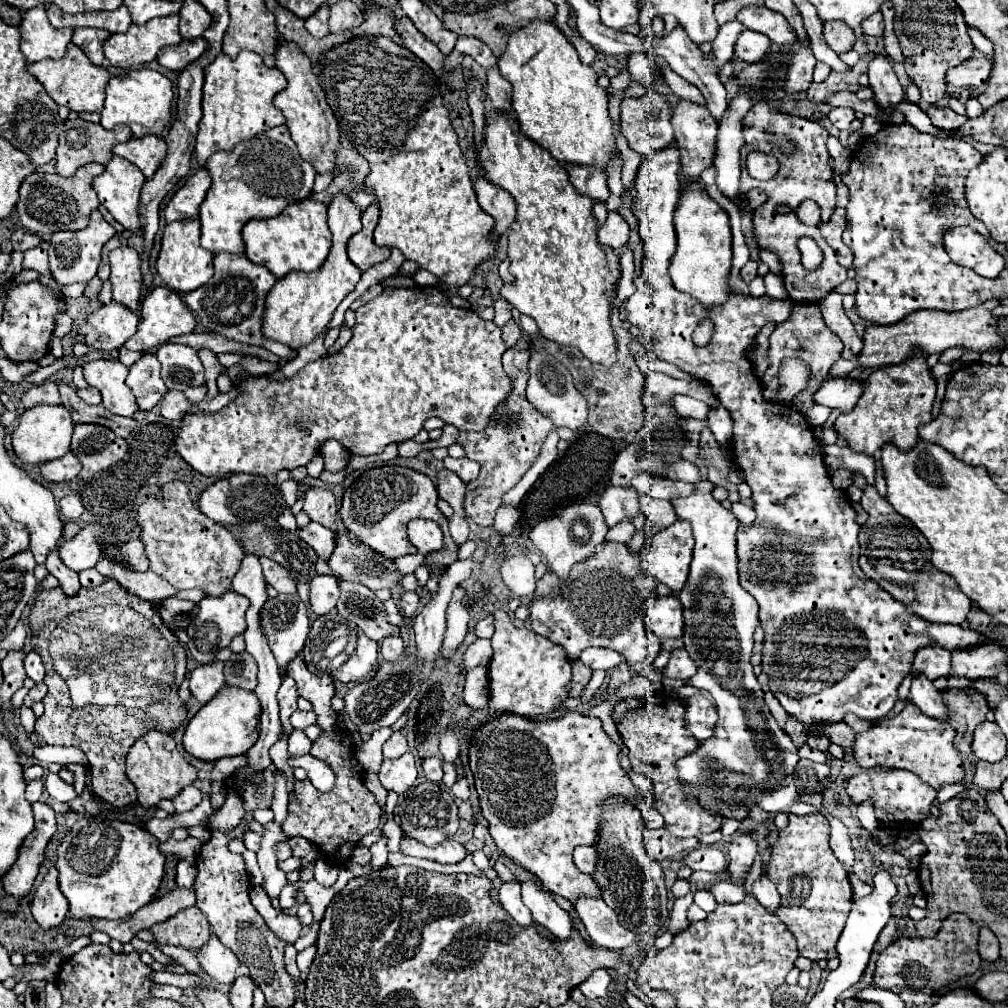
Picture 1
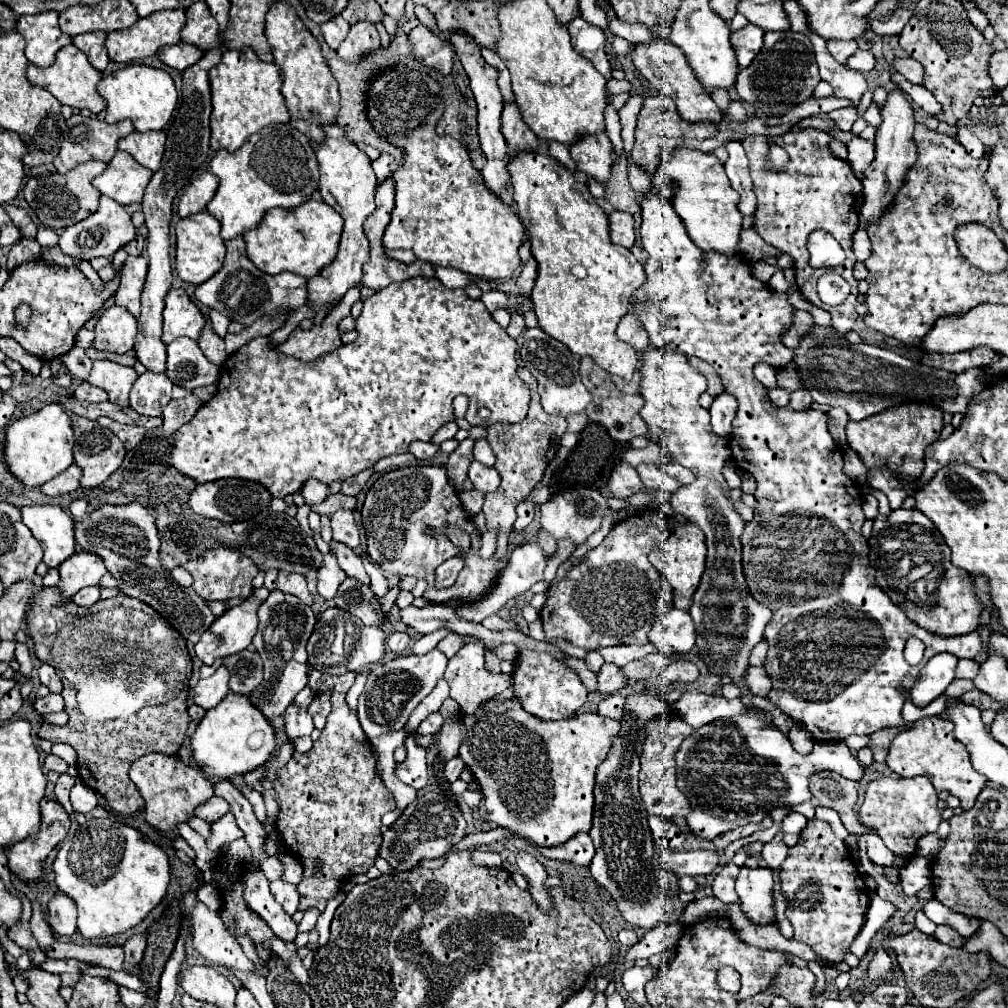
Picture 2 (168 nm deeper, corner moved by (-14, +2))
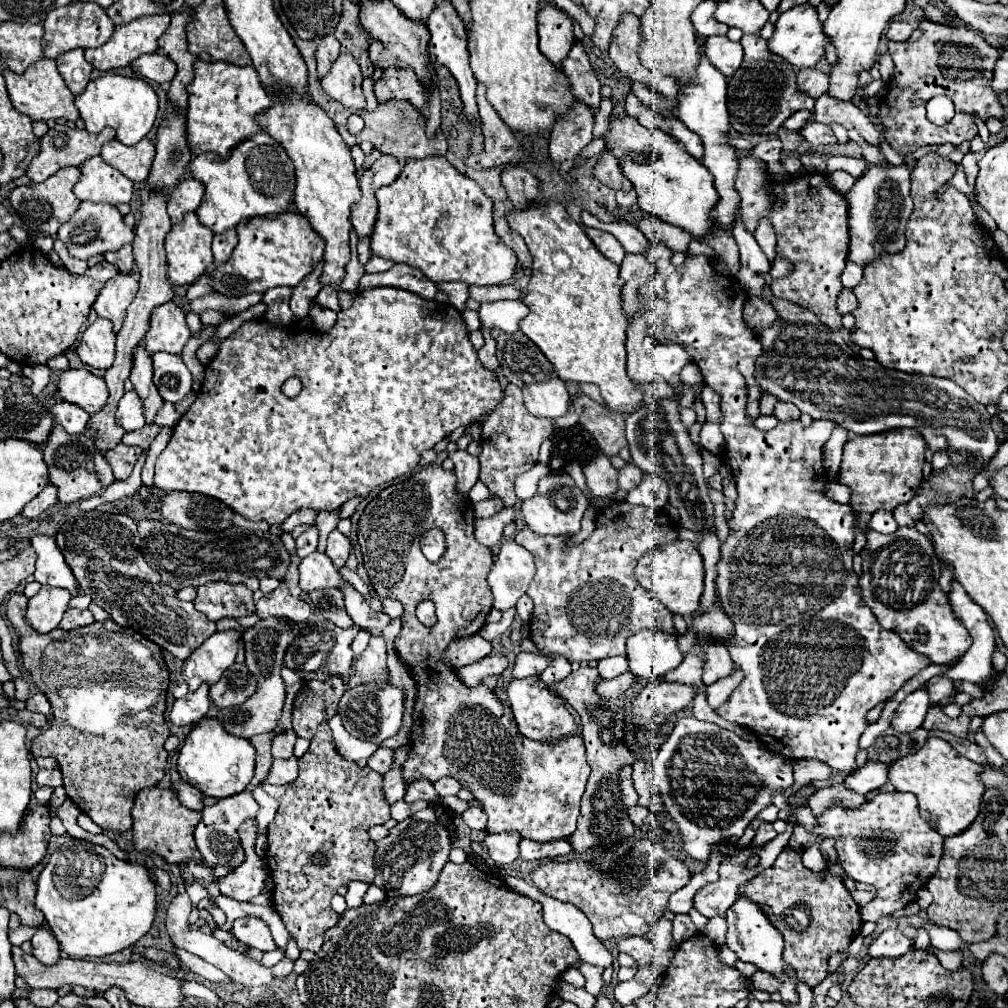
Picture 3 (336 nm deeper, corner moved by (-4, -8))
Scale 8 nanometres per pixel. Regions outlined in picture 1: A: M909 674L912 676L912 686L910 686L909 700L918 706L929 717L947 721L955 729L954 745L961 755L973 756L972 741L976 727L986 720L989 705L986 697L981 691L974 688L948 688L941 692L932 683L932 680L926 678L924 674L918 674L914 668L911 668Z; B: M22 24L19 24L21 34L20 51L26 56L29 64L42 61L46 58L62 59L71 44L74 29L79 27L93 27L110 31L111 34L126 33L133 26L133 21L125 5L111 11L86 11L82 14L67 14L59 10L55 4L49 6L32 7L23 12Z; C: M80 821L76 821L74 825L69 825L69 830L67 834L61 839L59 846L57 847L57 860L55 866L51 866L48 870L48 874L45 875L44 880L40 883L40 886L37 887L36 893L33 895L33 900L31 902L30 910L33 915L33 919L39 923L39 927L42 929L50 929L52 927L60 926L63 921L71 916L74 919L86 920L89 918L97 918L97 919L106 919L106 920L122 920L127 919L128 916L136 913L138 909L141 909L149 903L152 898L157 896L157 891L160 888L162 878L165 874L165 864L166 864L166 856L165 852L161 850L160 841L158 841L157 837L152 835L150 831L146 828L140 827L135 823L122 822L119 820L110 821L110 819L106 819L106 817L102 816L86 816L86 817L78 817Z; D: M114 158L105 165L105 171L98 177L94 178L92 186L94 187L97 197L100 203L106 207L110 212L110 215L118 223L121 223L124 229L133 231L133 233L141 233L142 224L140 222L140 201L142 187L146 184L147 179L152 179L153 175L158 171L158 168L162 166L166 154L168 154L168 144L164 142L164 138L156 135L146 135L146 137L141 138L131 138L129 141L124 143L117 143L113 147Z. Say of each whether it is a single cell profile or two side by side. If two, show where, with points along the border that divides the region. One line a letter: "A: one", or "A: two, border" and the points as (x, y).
A: two, border (943, 692), (942, 702), (946, 708), (947, 720)
B: two, border (47, 6), (47, 19), (51, 24), (56, 27), (71, 26), (74, 28)
C: two, border (54, 866), (58, 871), (58, 889), (65, 897), (70, 915)
D: two, border (115, 156), (127, 158), (146, 179)

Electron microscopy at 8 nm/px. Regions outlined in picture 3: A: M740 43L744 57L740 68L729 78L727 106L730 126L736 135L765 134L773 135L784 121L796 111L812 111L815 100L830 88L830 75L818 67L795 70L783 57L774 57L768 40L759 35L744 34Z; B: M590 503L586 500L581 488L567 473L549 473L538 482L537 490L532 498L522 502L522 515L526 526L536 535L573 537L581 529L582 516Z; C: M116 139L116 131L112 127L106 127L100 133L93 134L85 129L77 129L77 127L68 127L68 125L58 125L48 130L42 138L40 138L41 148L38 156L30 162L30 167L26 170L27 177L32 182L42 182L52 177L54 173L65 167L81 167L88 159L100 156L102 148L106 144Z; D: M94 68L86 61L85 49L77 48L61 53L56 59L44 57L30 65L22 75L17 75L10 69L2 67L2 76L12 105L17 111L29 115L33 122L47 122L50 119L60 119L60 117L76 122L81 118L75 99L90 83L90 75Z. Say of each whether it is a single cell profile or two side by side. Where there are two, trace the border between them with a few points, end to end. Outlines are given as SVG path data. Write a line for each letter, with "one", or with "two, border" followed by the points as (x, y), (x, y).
A: two, border (797, 70), (797, 85), (815, 99)
B: one
C: one
D: two, border (55, 59), (57, 70), (63, 76), (65, 84), (77, 94)

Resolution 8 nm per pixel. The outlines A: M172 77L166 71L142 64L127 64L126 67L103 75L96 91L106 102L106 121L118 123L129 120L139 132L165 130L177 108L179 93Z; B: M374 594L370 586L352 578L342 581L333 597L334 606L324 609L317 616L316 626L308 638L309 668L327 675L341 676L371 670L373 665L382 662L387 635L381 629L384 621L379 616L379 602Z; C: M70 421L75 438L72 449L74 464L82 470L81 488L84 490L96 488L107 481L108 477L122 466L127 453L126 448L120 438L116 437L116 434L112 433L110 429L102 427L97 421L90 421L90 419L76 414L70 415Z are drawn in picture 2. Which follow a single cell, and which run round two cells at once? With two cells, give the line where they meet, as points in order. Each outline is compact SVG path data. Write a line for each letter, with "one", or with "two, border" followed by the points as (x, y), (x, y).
A: one
B: two, border (334, 606), (346, 610), (367, 625), (376, 625), (380, 628)
C: one

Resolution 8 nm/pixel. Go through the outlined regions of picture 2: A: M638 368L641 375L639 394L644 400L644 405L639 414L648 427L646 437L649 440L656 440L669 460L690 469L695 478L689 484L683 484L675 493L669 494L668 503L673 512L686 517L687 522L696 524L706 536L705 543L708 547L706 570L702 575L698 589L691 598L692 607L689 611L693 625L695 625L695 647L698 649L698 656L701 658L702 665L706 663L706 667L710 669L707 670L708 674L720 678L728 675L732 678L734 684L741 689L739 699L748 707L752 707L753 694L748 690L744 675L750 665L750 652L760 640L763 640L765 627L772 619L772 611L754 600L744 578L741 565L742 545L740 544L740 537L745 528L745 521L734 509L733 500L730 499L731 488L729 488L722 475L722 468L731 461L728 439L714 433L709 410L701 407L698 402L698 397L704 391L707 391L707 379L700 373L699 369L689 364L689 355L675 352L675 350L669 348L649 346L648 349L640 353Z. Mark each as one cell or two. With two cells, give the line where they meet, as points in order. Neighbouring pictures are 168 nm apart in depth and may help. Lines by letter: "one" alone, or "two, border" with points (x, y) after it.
A: one

